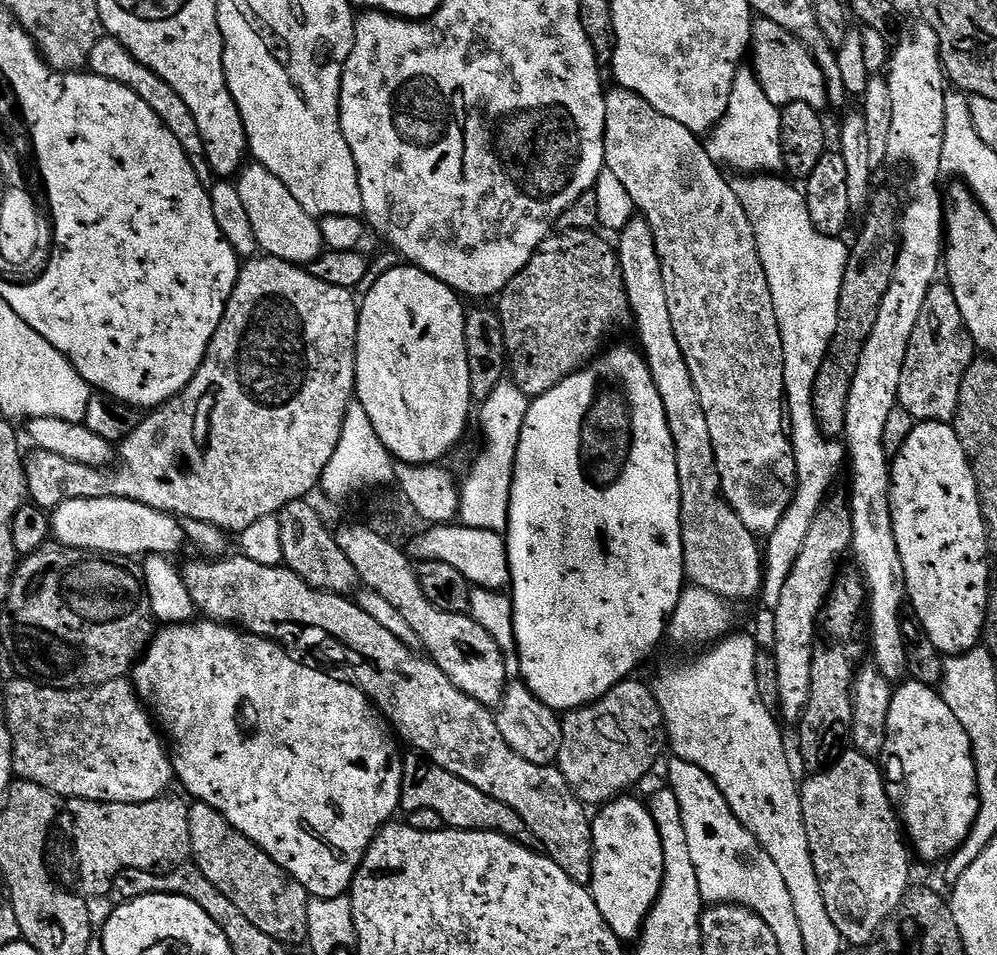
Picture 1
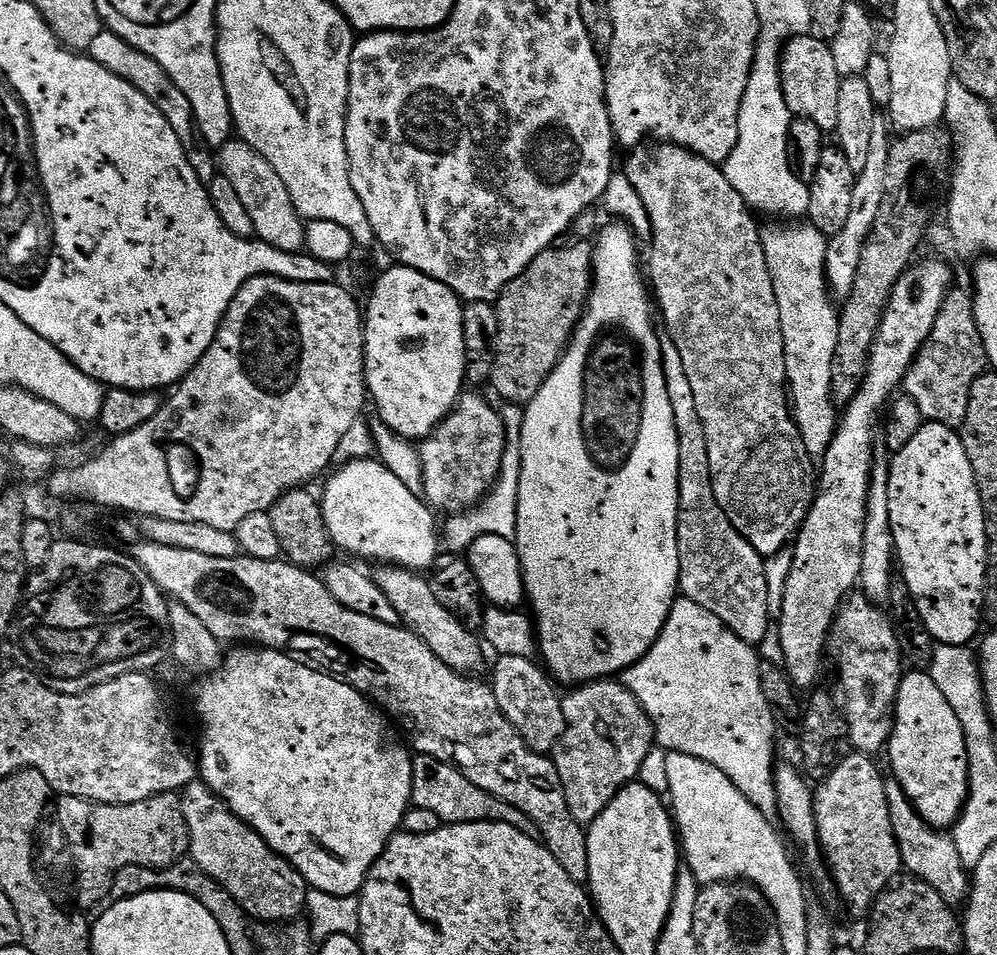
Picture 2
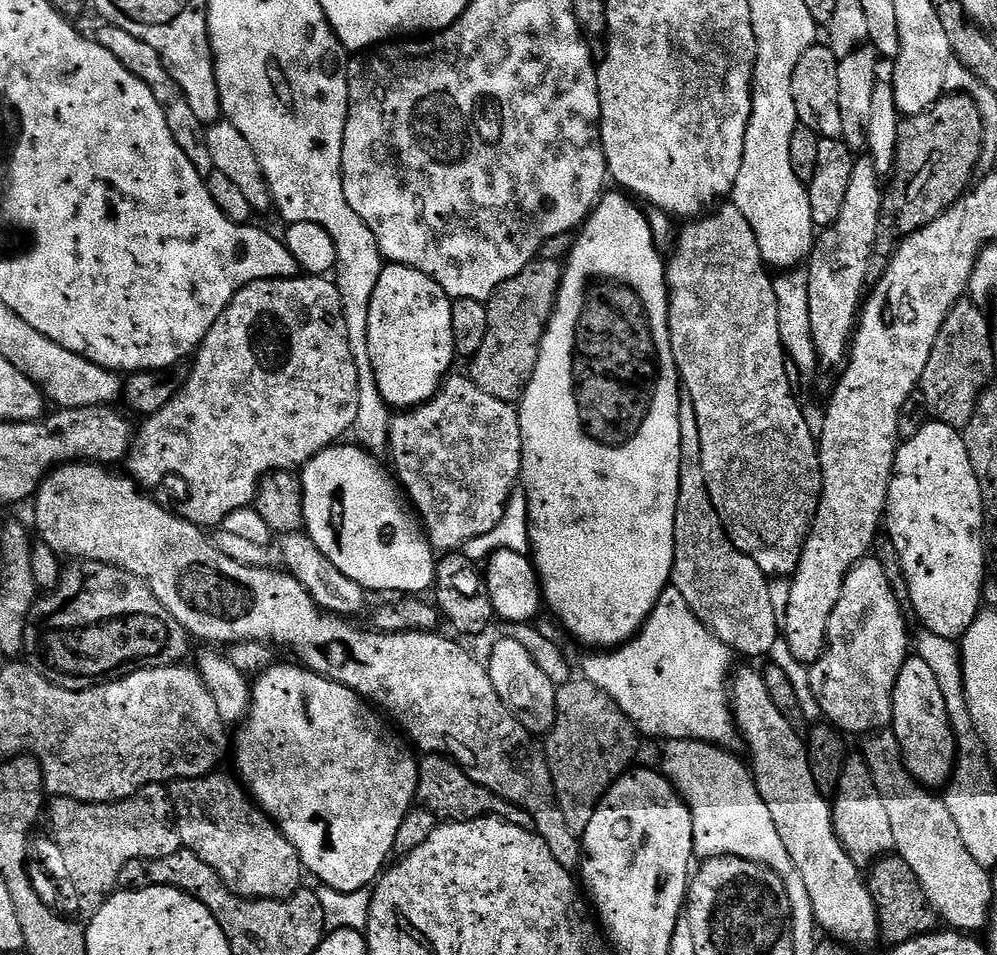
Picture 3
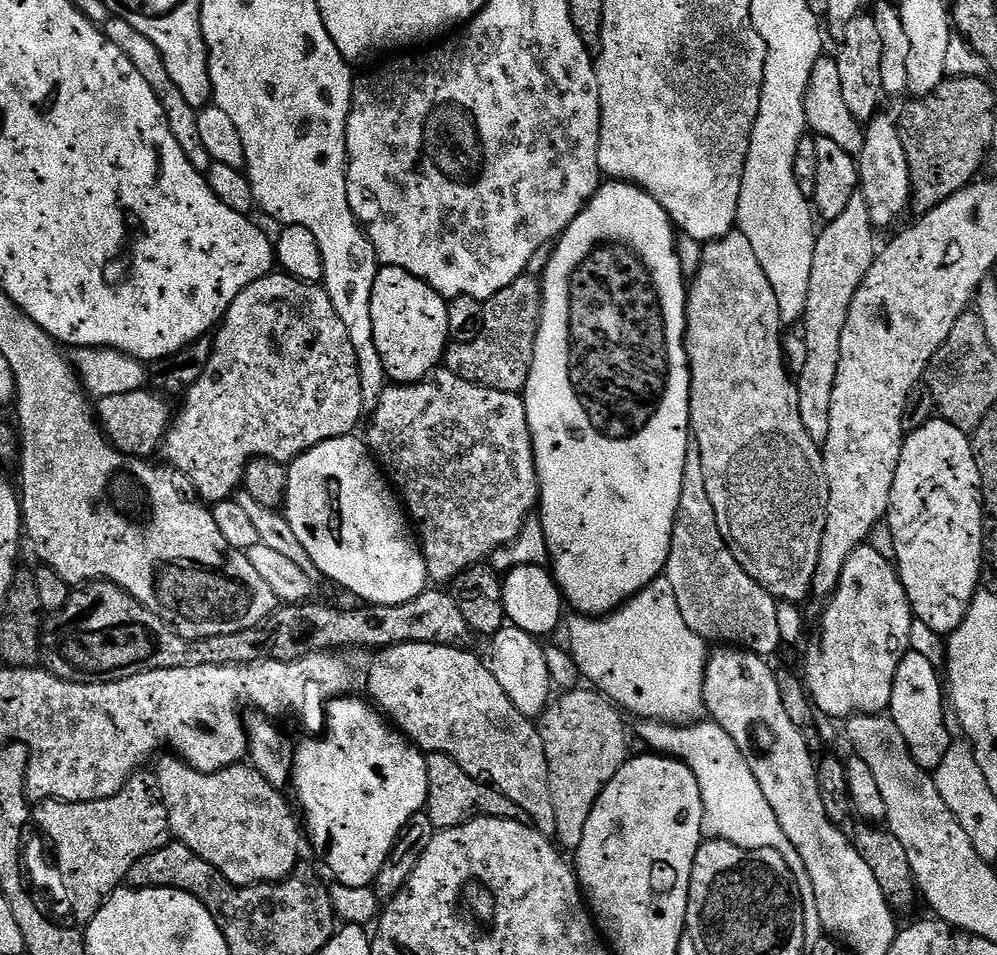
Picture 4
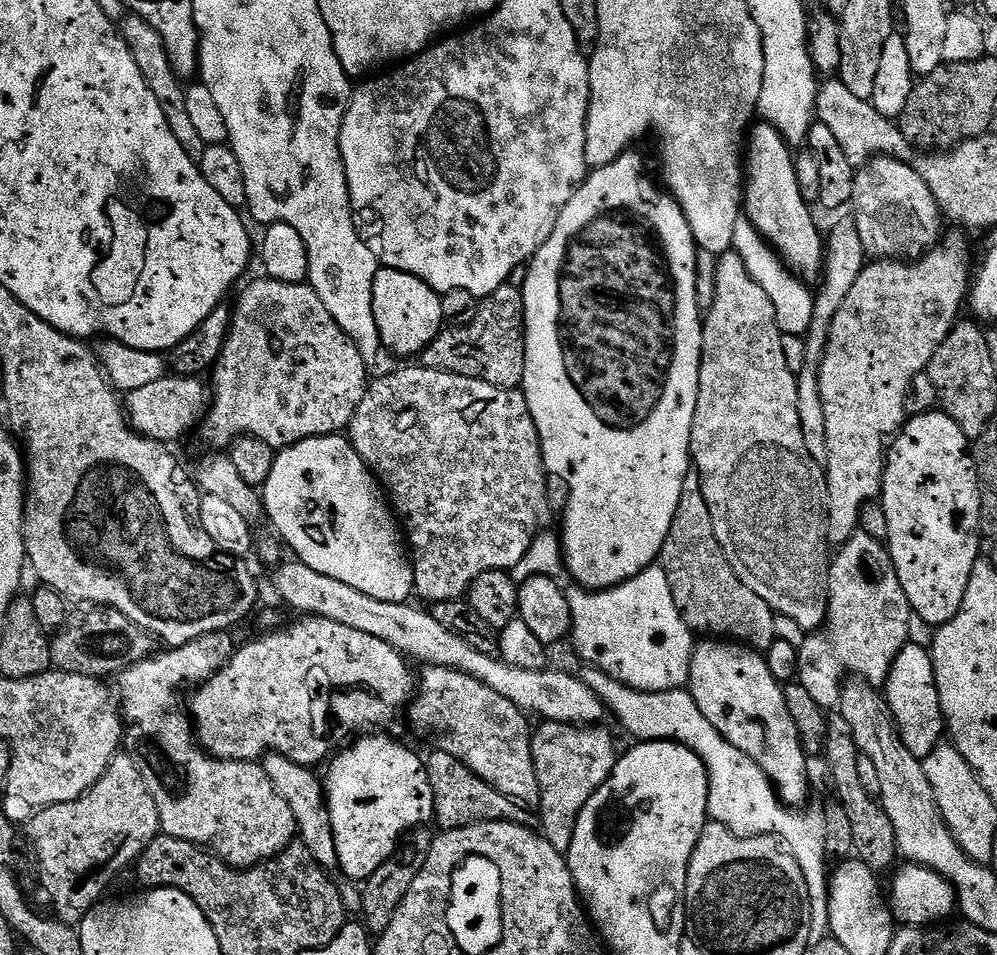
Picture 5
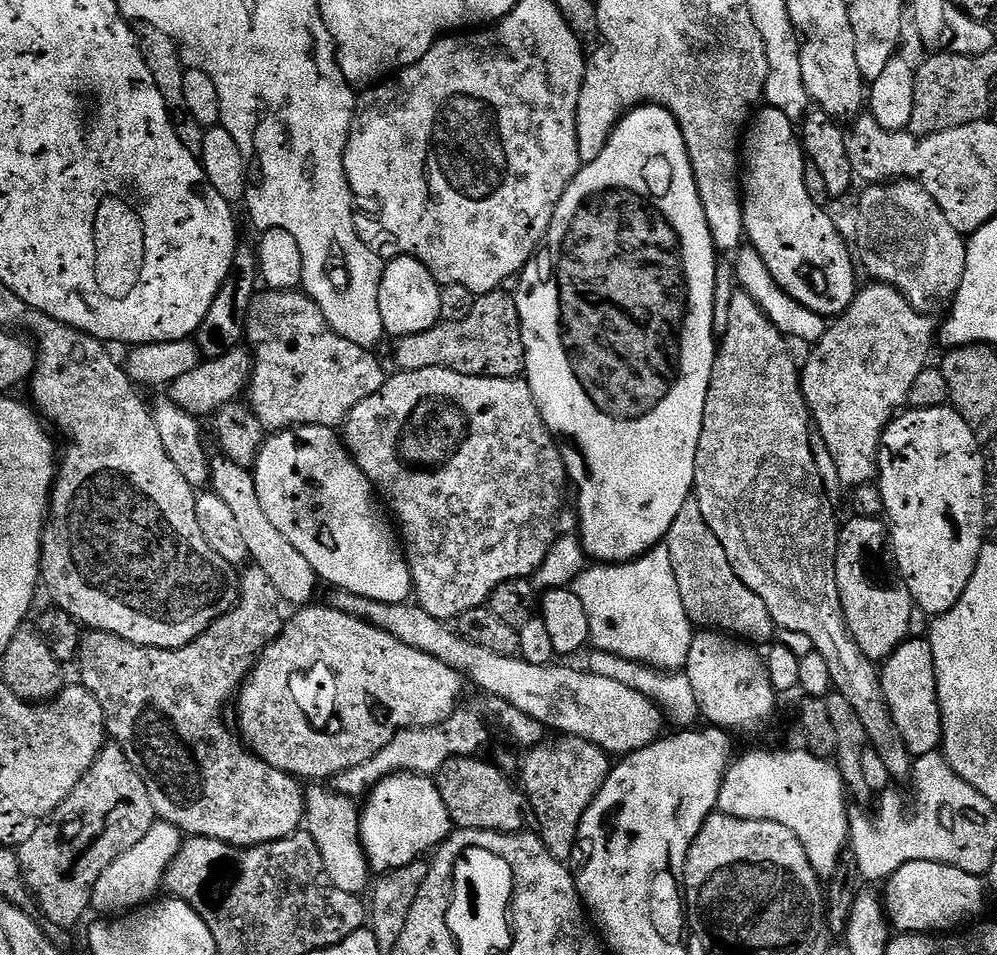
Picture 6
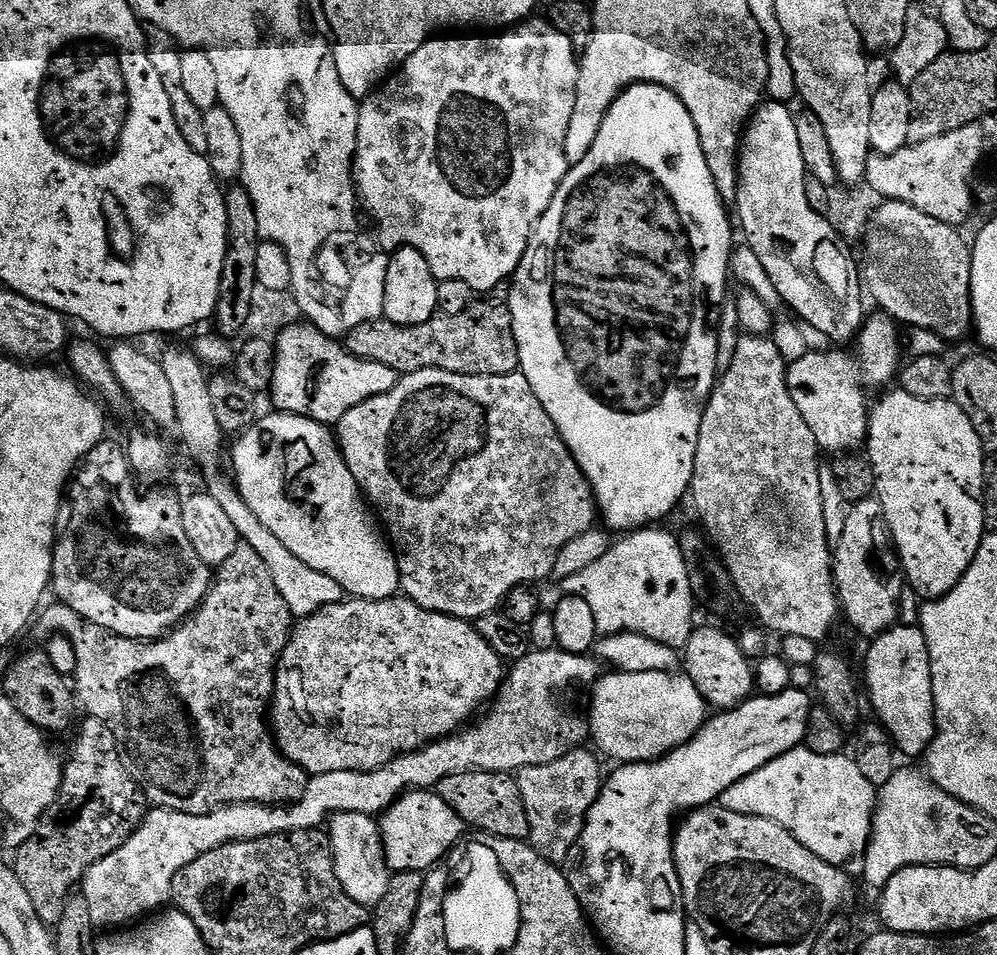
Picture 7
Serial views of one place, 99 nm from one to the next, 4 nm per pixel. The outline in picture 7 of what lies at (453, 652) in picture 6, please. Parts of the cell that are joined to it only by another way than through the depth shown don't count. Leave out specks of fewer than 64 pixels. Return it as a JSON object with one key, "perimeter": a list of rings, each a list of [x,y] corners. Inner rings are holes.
{"perimeter":[[[612,670],[609,676],[601,675],[591,685],[592,705],[586,715],[591,739],[596,739],[595,747],[613,756],[616,762],[642,764],[646,760],[660,760],[693,736],[708,719],[710,708],[691,678],[677,672]]]}

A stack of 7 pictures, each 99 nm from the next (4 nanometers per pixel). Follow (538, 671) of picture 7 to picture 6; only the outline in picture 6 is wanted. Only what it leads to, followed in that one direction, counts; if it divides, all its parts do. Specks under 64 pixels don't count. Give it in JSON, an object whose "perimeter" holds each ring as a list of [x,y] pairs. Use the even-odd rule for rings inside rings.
{"perimeter":[[[488,698],[485,701],[484,712],[480,708],[460,706],[437,724],[426,725],[422,728],[401,728],[391,733],[384,748],[378,750],[374,758],[362,762],[362,766],[354,766],[335,776],[335,791],[342,796],[360,798],[375,788],[376,783],[385,776],[391,776],[397,772],[414,772],[417,776],[431,777],[454,756],[476,756],[479,748],[488,740],[488,728],[483,714],[494,727],[501,728],[514,743],[521,744],[521,749],[527,750],[544,743],[546,729],[543,724],[530,718],[530,714],[522,714],[522,710],[518,710],[504,700]],[[163,822],[153,823],[152,829],[132,847],[129,852],[124,852],[118,859],[106,869],[98,878],[98,882],[92,887],[90,904],[93,909],[97,908],[100,914],[127,914],[151,901],[157,895],[156,891],[161,891],[164,882],[164,871],[170,866],[172,857],[177,848],[182,843],[182,833],[180,829],[172,824]]]}

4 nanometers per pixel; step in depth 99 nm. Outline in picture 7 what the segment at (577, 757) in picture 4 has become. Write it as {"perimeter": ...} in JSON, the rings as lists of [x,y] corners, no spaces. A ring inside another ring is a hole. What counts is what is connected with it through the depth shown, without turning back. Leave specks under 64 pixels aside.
{"perimeter":[[[584,746],[575,748],[566,754],[566,758],[546,762],[546,766],[523,768],[515,777],[526,806],[526,818],[530,818],[528,840],[543,860],[557,866],[563,865],[579,845],[584,819],[588,817],[588,811],[594,806],[602,787],[597,753],[586,749]]]}

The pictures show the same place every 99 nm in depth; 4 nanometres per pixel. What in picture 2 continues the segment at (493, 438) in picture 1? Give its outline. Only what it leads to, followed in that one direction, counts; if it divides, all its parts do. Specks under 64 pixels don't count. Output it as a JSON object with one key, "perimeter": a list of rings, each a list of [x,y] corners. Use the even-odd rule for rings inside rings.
{"perimeter":[[[508,406],[503,409],[504,429],[508,432],[508,451],[500,467],[500,478],[493,484],[479,505],[463,514],[452,514],[442,524],[442,544],[449,553],[464,554],[468,547],[483,536],[497,536],[515,541],[518,518],[518,486],[520,485],[520,431],[524,421],[524,408]]]}

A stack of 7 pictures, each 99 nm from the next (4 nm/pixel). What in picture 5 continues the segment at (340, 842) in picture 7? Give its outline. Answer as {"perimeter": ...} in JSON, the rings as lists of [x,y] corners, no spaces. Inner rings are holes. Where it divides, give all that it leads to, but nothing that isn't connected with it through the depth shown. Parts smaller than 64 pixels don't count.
{"perimeter":[[[269,754],[263,757],[262,767],[280,794],[294,810],[294,818],[299,839],[308,847],[310,854],[319,862],[321,868],[332,870],[337,867],[336,836],[332,833],[332,814],[326,799],[326,788],[315,776],[311,767],[290,762],[290,758]]]}

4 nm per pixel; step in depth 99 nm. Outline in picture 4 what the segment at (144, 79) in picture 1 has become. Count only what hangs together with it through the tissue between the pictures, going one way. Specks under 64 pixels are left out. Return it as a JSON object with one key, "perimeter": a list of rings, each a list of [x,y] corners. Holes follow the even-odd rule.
{"perimeter":[[[109,18],[103,24],[102,31],[106,38],[110,38],[110,42],[114,42],[114,46],[118,46],[118,50],[122,50],[122,54],[126,54],[126,58],[130,58],[130,62],[134,62],[134,70],[138,70],[138,74],[142,74],[142,78],[146,78],[150,90],[154,90],[154,94],[166,114],[170,134],[174,134],[178,146],[182,146],[182,154],[186,154],[186,158],[190,158],[190,166],[194,166],[194,170],[207,173],[208,167],[214,162],[210,158],[206,146],[202,146],[202,138],[198,131],[198,118],[196,117],[197,109],[192,108],[190,102],[186,102],[186,98],[182,98],[182,90],[178,90],[178,86],[174,86],[174,78],[170,78],[170,73],[166,71],[166,62],[162,62],[162,54],[158,54],[158,46],[154,46],[154,42],[150,42],[150,38],[146,38],[146,34],[134,30],[134,26],[130,26],[130,22],[125,20]]]}

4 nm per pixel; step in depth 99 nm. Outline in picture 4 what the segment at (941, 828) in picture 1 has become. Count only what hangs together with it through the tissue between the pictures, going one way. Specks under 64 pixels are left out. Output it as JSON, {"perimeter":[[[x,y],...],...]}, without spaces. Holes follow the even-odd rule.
{"perimeter":[[[910,650],[896,671],[890,715],[898,730],[902,730],[902,738],[906,738],[914,762],[929,770],[934,770],[942,758],[946,758],[946,750],[950,750],[950,742],[954,738],[944,725],[944,708],[946,712],[946,692],[942,687],[941,673],[926,662],[922,654]]]}

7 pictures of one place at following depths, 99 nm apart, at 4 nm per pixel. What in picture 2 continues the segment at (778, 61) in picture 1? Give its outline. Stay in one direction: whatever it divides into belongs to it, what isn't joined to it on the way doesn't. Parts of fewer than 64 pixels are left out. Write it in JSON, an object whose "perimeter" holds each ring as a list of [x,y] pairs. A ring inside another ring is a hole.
{"perimeter":[[[810,34],[795,36],[784,45],[780,58],[780,85],[786,106],[793,117],[814,122],[825,134],[835,133],[838,126],[838,90],[841,77],[834,66],[834,54],[825,41]]]}

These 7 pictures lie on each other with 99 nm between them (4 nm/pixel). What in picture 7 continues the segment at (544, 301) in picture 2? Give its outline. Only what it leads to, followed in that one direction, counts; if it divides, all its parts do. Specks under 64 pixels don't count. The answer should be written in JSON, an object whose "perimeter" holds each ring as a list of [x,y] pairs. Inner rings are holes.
{"perimeter":[[[473,302],[462,314],[437,314],[418,326],[402,326],[386,319],[362,322],[346,337],[346,347],[370,362],[382,362],[398,374],[437,368],[467,376],[505,376],[520,366],[512,314],[503,303]]]}

